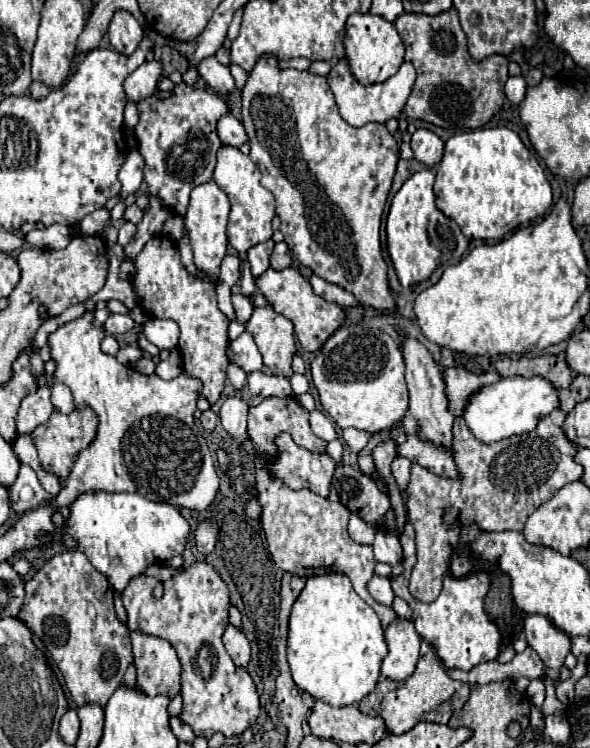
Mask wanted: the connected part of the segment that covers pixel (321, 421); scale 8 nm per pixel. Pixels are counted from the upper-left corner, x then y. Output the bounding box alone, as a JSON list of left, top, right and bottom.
[309,410,337,442]

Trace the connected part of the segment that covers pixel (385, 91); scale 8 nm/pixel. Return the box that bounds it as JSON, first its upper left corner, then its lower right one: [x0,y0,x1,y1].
[327,58,415,126]

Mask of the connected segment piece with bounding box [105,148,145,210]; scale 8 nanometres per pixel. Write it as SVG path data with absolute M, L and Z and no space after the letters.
M131 148L131 152L127 154L127 158L125 158L121 170L119 170L119 182L121 182L123 188L121 188L119 196L109 198L109 202L105 204L107 210L111 210L111 208L113 208L119 200L123 200L125 196L137 192L139 184L143 182L143 166L145 166L145 160L141 158L139 150L137 150L137 148Z

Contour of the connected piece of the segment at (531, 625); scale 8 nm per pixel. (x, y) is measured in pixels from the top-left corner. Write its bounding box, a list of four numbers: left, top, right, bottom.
[525,614,569,684]

